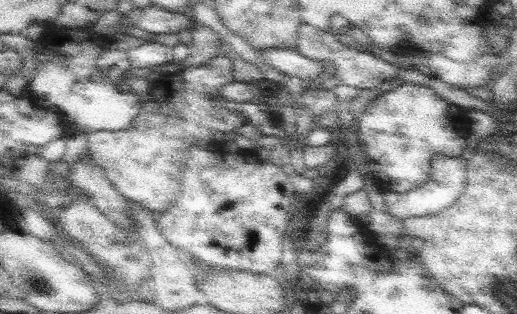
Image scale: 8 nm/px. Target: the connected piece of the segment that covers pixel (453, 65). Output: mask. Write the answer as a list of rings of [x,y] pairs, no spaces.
[[[491,50],[478,55],[475,61],[454,61],[442,53],[431,53],[426,71],[455,87],[486,86],[498,65],[498,55]]]

